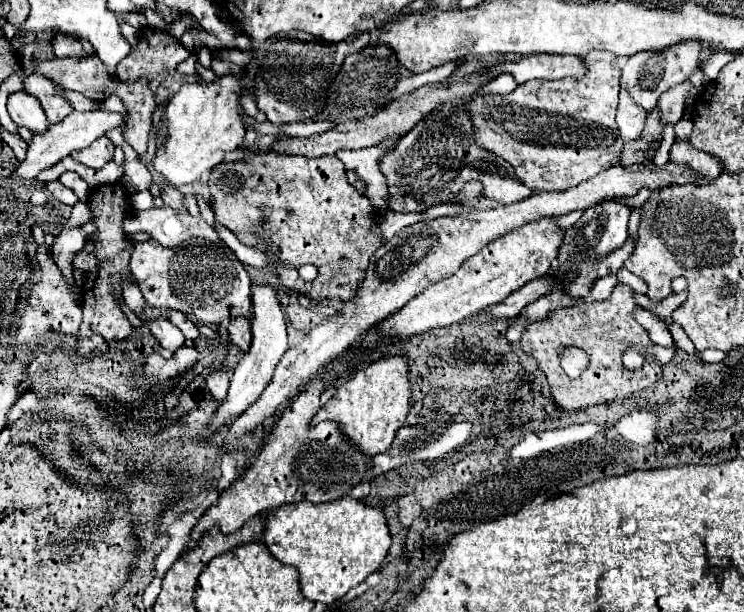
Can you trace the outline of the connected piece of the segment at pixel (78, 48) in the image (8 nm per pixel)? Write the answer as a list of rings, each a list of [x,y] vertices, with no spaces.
[[[57,34],[53,38],[53,52],[55,52],[57,58],[65,58],[65,56],[83,58],[83,56],[95,54],[95,50],[89,42],[79,40],[79,38],[65,38],[63,34]]]

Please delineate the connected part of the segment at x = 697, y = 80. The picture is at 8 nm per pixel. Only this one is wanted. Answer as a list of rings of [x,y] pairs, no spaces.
[[[677,42],[677,46],[669,46],[669,50],[659,50],[659,52],[641,52],[635,54],[627,60],[627,64],[621,70],[621,82],[629,90],[631,98],[651,112],[659,100],[659,96],[669,90],[675,84],[681,84],[685,80],[693,80],[693,85],[699,90],[706,86],[710,79],[704,73],[697,70],[697,60],[701,56],[701,42]]]

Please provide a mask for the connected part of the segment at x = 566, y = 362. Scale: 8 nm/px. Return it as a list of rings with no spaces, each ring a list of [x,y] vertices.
[[[567,348],[567,352],[563,352],[565,356],[563,356],[563,360],[561,360],[561,368],[565,370],[565,374],[569,376],[569,378],[577,378],[577,376],[581,376],[583,374],[583,370],[589,366],[589,358],[585,356],[585,354],[581,354],[581,350],[569,350]]]

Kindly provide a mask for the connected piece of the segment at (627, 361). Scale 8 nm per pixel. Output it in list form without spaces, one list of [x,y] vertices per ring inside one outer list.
[[[627,351],[623,358],[623,364],[628,369],[637,369],[643,365],[644,358],[635,351]]]

